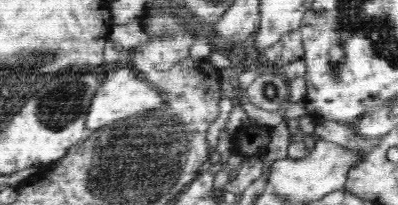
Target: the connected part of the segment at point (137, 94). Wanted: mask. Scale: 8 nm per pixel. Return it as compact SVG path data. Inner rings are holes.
M115 70L102 78L101 88L95 92L89 112L87 112L87 133L99 128L109 126L115 120L129 118L129 114L141 114L141 110L153 110L161 98L157 98L157 92L151 88L151 84L140 76L133 76L131 70Z

